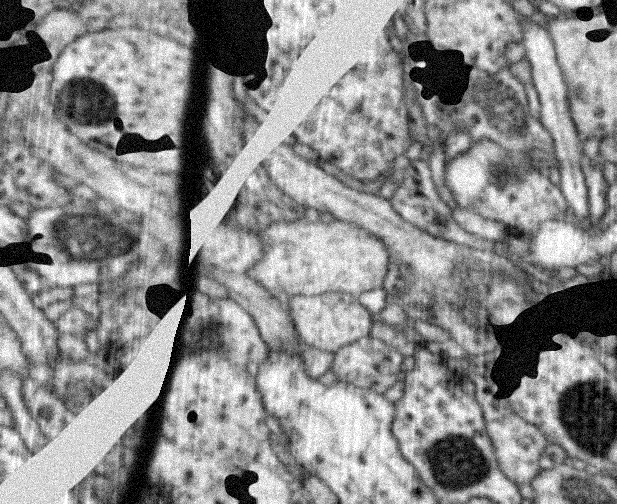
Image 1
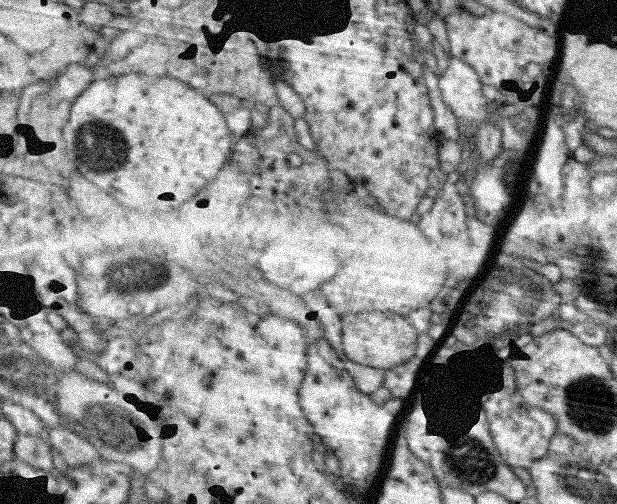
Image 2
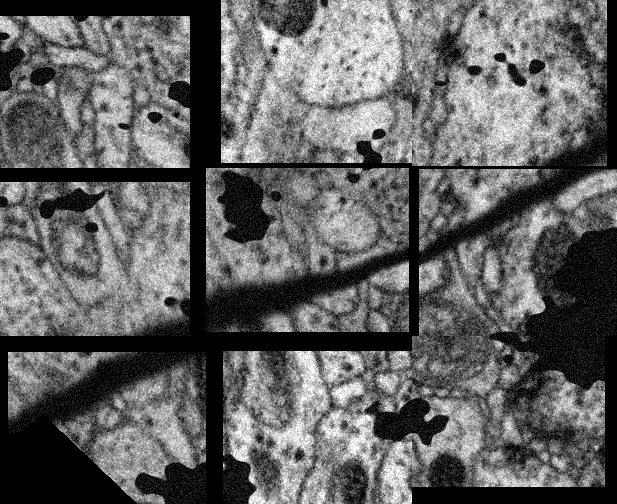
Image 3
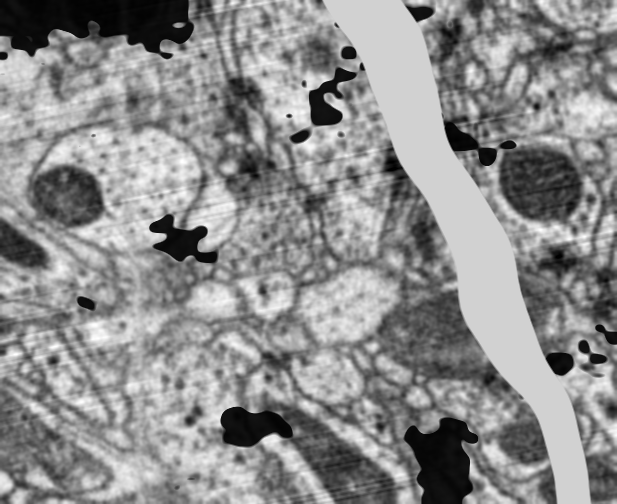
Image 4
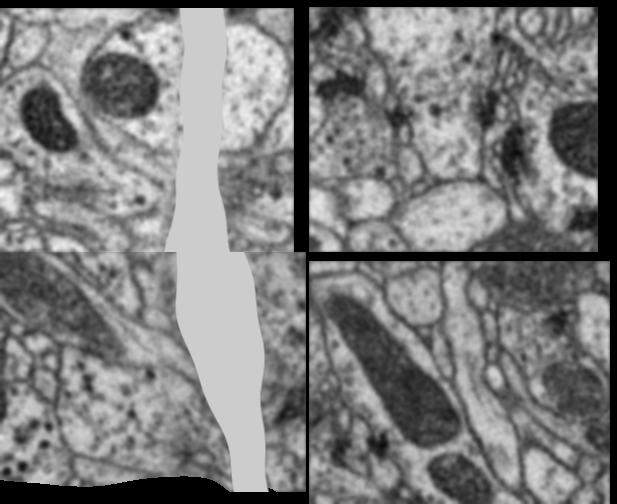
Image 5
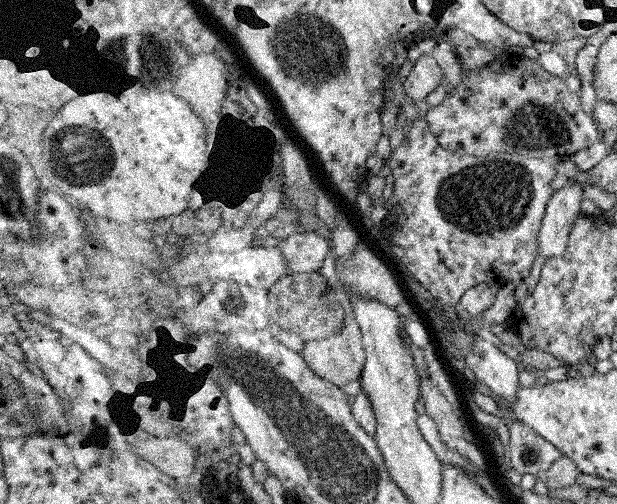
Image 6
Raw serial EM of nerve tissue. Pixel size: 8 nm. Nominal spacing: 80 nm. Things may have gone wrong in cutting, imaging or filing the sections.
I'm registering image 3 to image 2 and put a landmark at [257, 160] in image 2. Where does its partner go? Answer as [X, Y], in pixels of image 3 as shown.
[402, 122]

